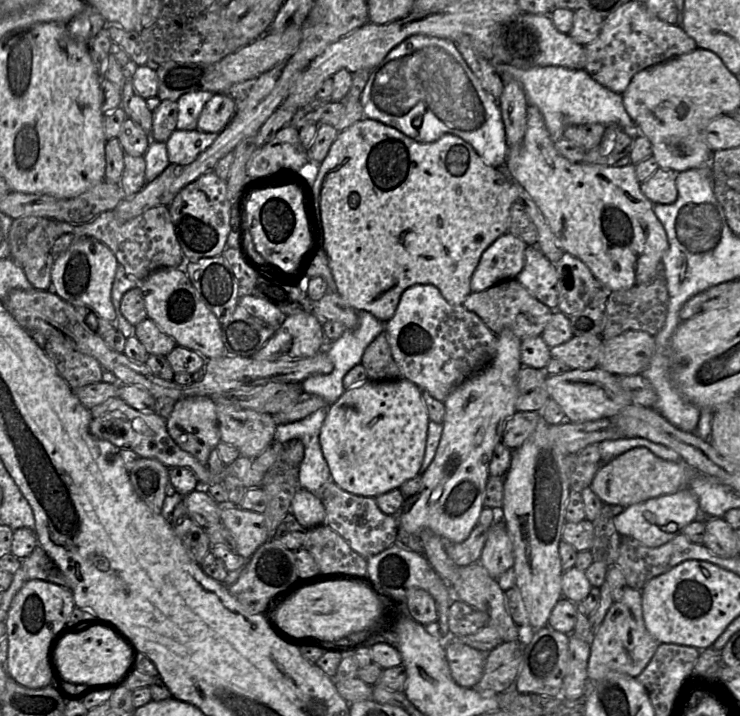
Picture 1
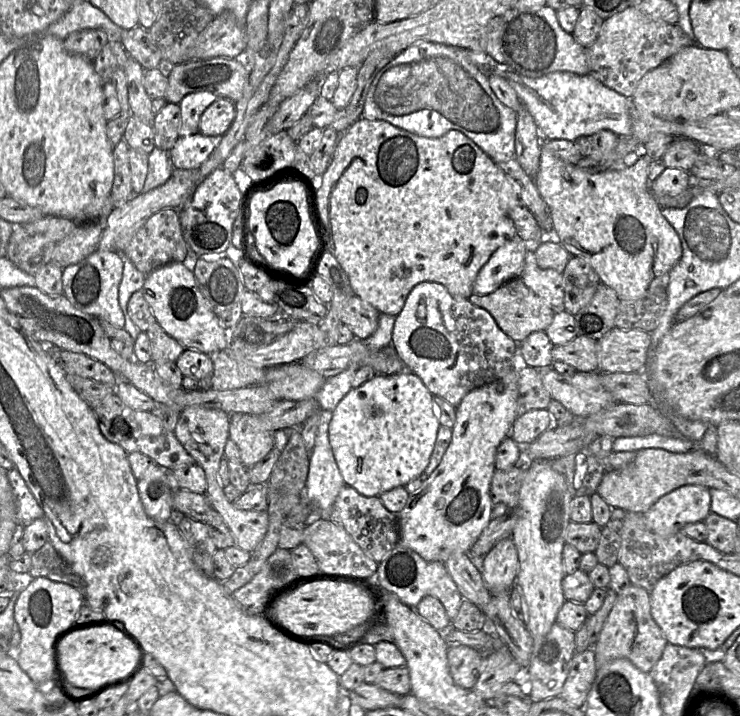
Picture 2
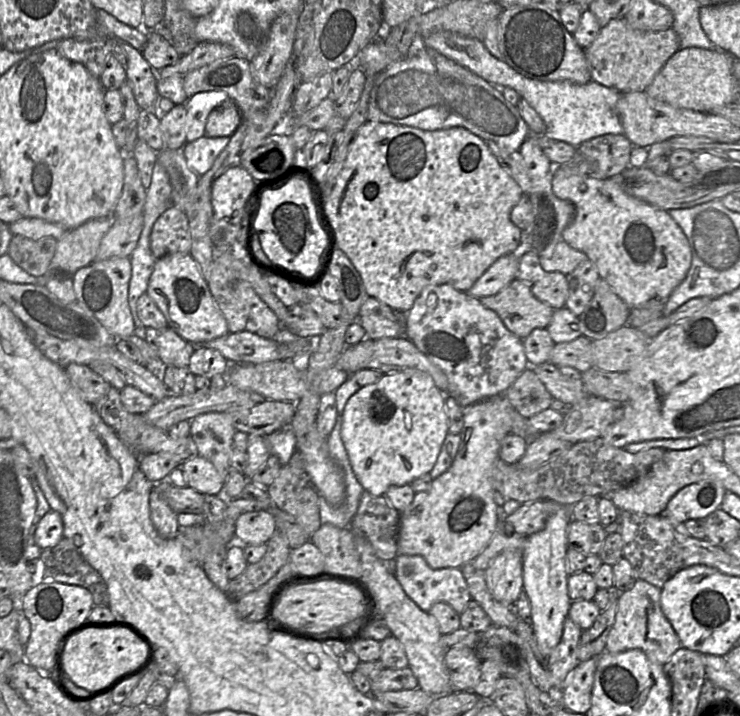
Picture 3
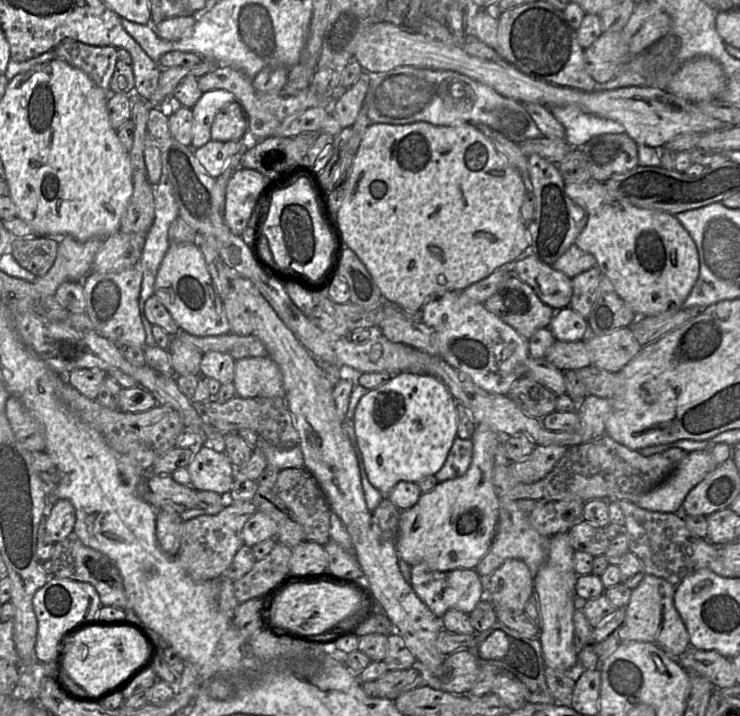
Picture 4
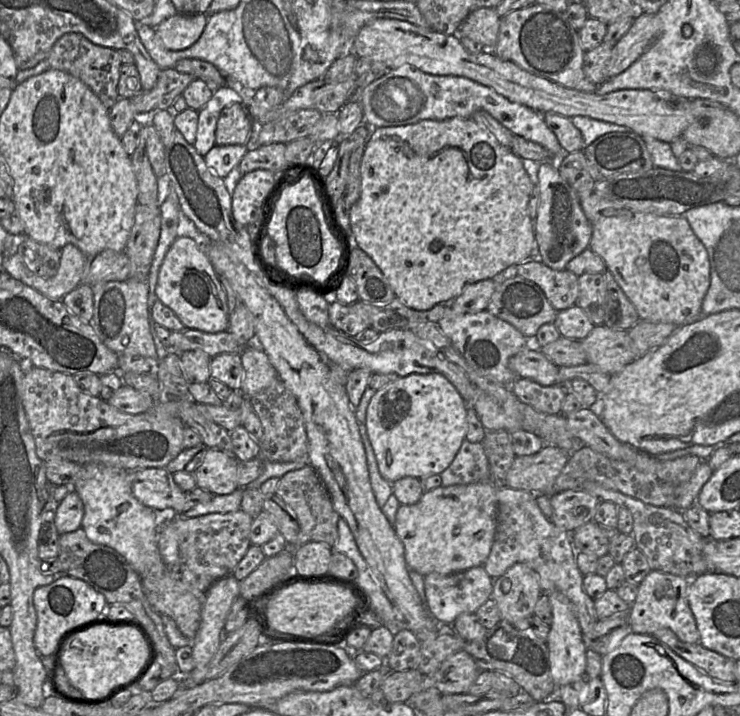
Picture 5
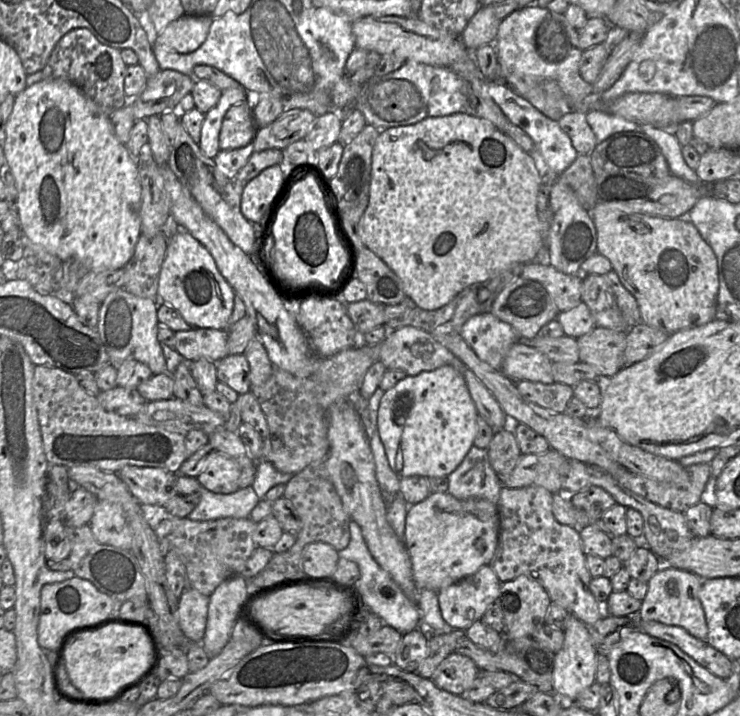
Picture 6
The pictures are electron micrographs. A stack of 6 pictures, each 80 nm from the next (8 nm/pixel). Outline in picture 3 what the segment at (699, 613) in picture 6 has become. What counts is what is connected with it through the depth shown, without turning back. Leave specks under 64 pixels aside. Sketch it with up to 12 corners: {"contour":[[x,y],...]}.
{"contour":[[644,580],[621,593],[605,653],[664,665],[682,647]]}

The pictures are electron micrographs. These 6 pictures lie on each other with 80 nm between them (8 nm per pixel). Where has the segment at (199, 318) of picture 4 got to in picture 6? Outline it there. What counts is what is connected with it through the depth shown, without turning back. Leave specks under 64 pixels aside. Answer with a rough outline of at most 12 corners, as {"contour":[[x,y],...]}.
{"contour":[[187,230],[168,240],[158,296],[192,328],[228,331],[235,295]]}

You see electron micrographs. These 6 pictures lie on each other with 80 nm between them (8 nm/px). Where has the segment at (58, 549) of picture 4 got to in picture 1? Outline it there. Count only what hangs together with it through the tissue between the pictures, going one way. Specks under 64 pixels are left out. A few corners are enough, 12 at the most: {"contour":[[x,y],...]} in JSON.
{"contour":[[41,546],[22,559],[26,582],[67,587],[64,575]]}

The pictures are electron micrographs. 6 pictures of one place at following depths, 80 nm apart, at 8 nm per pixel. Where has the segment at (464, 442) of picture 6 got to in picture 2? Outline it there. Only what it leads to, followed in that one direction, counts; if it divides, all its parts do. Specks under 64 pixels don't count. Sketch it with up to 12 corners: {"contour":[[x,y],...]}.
{"contour":[[413,372],[377,374],[332,412],[346,486],[366,497],[427,467],[440,423]]}

